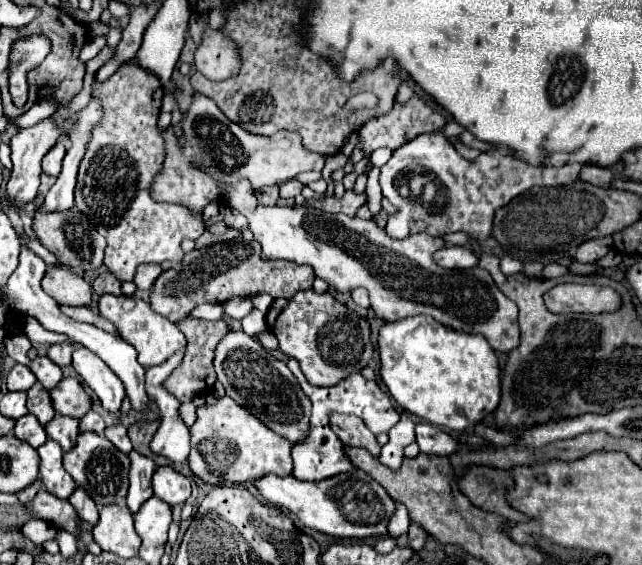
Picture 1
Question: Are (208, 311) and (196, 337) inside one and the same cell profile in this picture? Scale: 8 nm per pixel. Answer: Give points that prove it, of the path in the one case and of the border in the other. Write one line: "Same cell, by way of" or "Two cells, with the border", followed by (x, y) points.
Two cells, with the border (189, 316), (190, 318), (206, 319), (207, 321), (221, 319)

